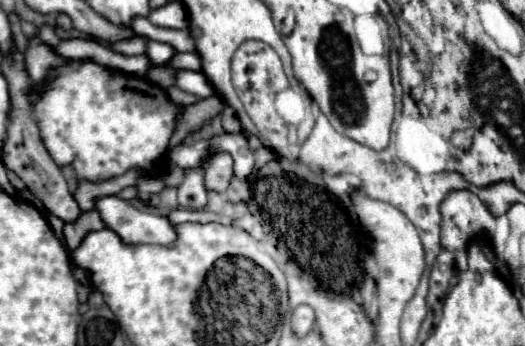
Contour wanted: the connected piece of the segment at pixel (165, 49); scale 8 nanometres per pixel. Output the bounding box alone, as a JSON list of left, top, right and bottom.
[146,41,176,67]

